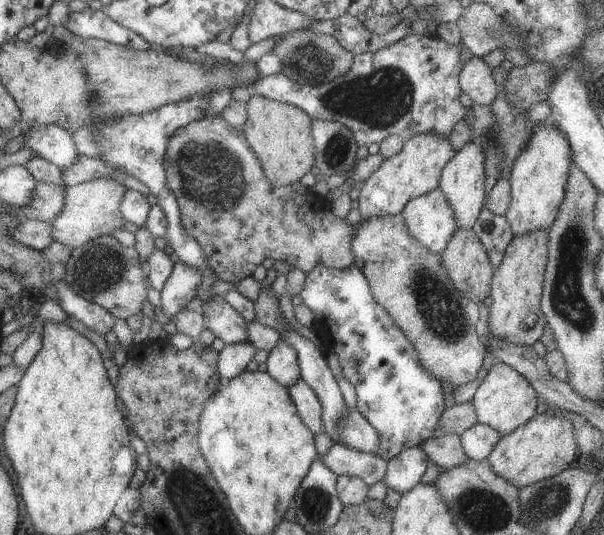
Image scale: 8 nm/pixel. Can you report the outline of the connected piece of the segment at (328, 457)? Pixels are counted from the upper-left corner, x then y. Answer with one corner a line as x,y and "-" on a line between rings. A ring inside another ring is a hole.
334,443
316,458
334,474
361,478
367,486
383,480
387,465
376,454
361,453
340,443

